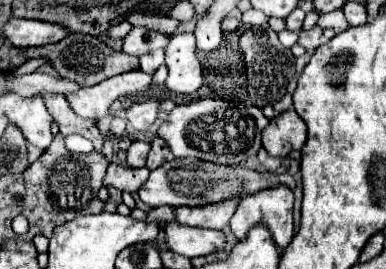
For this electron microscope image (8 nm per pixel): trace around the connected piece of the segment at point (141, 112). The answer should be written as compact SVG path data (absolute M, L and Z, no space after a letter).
M146 101L146 103L134 103L126 109L126 117L130 125L134 125L136 131L146 131L156 121L158 113L158 101Z

